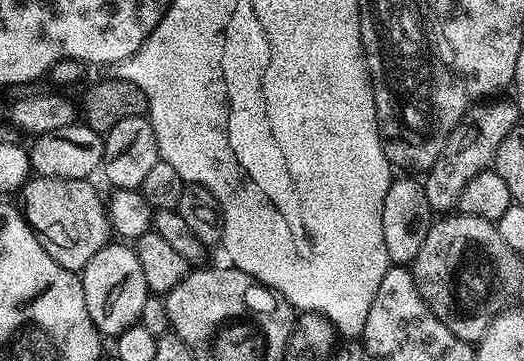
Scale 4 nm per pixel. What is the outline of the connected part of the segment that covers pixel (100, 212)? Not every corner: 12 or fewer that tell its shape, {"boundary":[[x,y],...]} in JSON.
{"boundary":[[34,175],[20,189],[43,250],[80,273],[111,240],[89,180]]}

